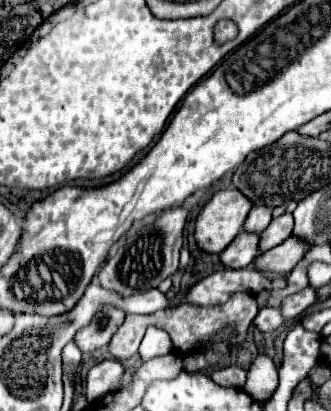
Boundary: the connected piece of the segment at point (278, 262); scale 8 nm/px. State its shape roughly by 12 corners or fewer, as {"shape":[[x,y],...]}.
{"shape":[[291,235],[257,255],[259,273],[289,273],[309,249]]}

